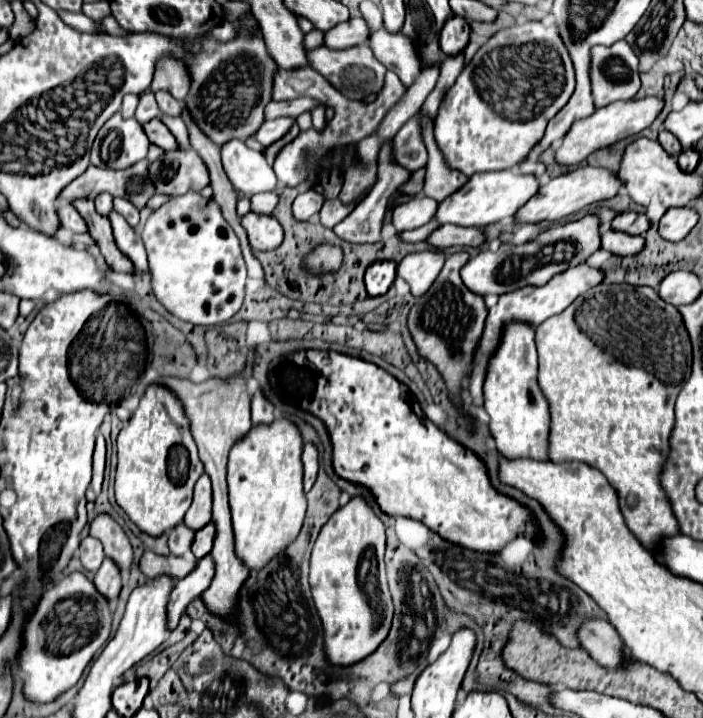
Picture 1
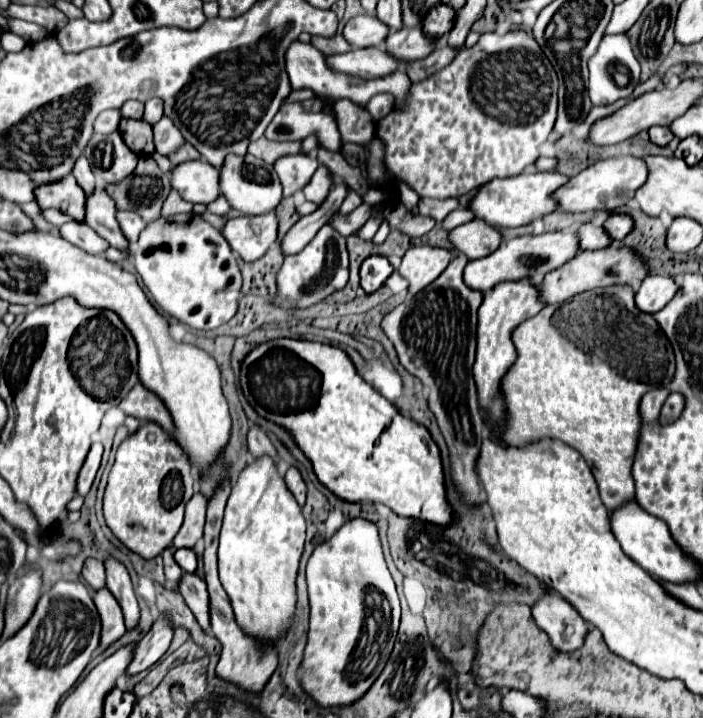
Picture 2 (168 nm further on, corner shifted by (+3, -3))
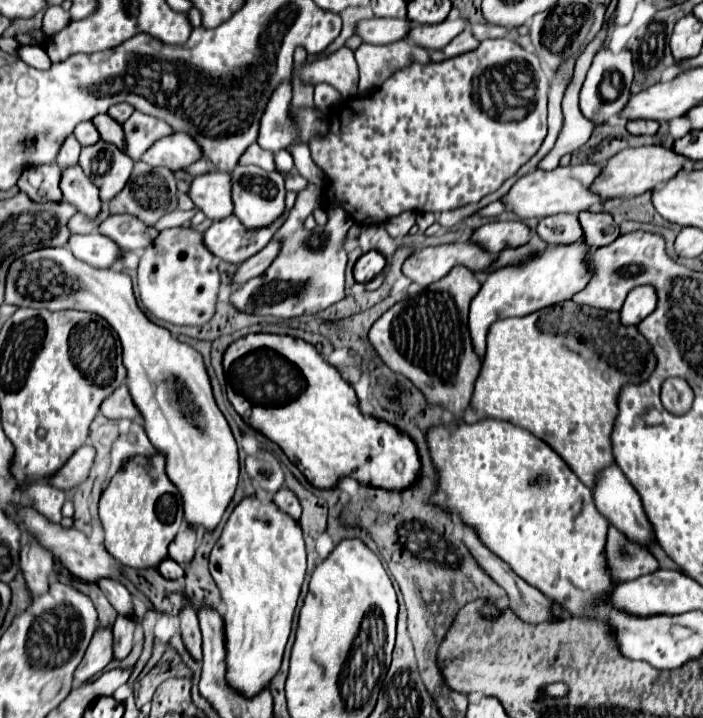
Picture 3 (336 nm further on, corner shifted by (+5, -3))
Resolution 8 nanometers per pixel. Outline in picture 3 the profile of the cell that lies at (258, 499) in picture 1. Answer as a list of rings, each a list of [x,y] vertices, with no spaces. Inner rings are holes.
[[[257,496],[243,498],[241,504],[229,516],[221,538],[211,550],[209,572],[221,592],[221,600],[227,610],[227,614],[221,614],[225,622],[225,650],[227,650],[225,680],[229,688],[239,692],[241,696],[253,698],[261,692],[261,688],[265,690],[273,680],[273,676],[279,672],[283,650],[291,634],[293,612],[307,572],[305,540],[301,536],[299,524],[295,520],[289,520],[289,516],[277,512],[277,508],[273,508],[273,502],[261,506]]]

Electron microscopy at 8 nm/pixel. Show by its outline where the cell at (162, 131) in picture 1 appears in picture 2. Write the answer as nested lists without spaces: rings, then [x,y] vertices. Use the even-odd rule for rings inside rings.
[[[121,120],[119,130],[123,134],[123,140],[127,142],[127,146],[139,154],[139,156],[151,156],[155,152],[155,144],[153,144],[153,128],[151,124],[143,122],[143,120]]]

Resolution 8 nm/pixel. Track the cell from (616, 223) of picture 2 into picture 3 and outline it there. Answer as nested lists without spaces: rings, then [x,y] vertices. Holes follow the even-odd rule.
[[[581,212],[579,224],[583,228],[583,238],[589,246],[607,246],[619,236],[619,226],[607,212]]]

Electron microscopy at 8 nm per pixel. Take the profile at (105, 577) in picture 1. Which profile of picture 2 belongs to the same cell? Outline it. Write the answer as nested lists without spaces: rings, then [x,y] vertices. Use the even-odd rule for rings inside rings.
[[[99,588],[93,594],[93,602],[99,610],[101,616],[101,646],[109,646],[117,638],[123,636],[125,632],[125,622],[123,622],[123,612],[115,600],[115,596],[107,588]]]

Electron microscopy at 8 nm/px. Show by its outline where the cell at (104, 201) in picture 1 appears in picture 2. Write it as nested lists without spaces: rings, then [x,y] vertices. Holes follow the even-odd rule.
[[[81,156],[77,162],[75,162],[75,168],[73,168],[73,176],[77,180],[77,184],[85,190],[85,194],[89,196],[89,192],[95,190],[95,176],[87,164],[87,158]]]

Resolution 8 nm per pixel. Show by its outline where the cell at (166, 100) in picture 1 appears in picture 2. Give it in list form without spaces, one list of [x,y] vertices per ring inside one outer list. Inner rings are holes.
[[[163,116],[159,122],[153,124],[153,136],[157,152],[165,156],[169,156],[173,150],[177,150],[183,144],[183,136],[179,128],[169,120],[169,116]]]

